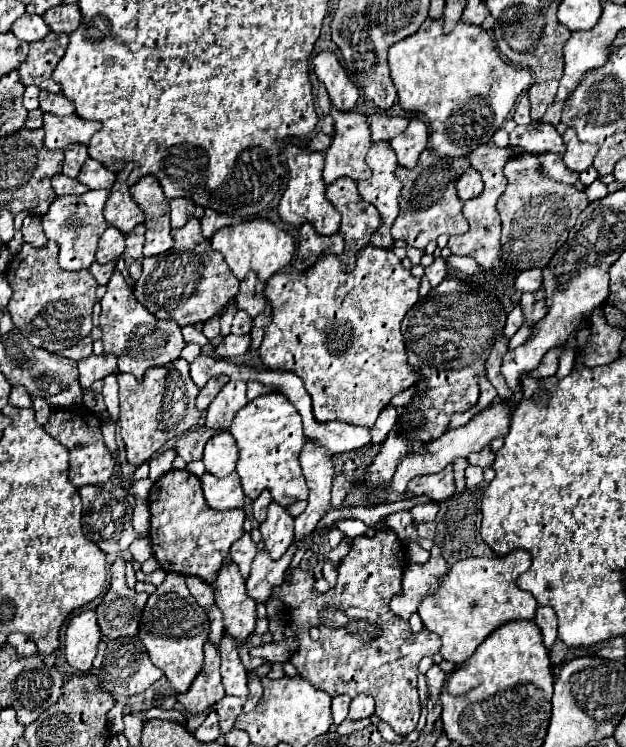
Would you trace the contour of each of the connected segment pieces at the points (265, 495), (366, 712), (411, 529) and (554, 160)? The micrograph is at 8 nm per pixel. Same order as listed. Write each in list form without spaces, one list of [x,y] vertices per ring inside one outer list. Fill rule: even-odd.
[[[263,490],[263,492],[253,500],[253,516],[255,516],[255,520],[257,520],[259,524],[265,520],[265,516],[267,516],[267,506],[269,506],[271,500],[273,500],[273,498],[271,498],[271,494],[269,494],[267,490]]]
[[[359,694],[357,698],[351,700],[351,708],[349,708],[349,720],[361,720],[361,718],[369,718],[373,714],[375,702],[371,696],[367,694]]]
[[[407,510],[389,514],[389,516],[385,518],[385,526],[389,526],[389,530],[391,530],[399,540],[403,540],[405,544],[417,542],[427,551],[430,551],[434,545],[434,541],[432,540],[419,538],[417,528],[415,528],[415,524],[413,524],[413,520],[411,520],[411,514],[409,514]]]
[[[535,154],[535,158],[539,160],[541,168],[539,172],[551,180],[559,180],[565,184],[575,184],[579,180],[579,172],[573,172],[569,168],[565,168],[563,160],[557,154]]]

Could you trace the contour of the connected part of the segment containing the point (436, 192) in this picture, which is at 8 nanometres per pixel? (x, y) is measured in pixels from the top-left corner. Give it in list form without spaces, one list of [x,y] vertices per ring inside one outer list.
[[[423,150],[415,170],[407,170],[403,166],[397,168],[397,178],[403,182],[401,198],[399,198],[399,216],[391,226],[393,240],[405,240],[407,246],[425,248],[437,236],[447,234],[465,234],[469,230],[467,220],[461,214],[461,200],[455,190],[455,168],[449,158],[443,158],[431,150]]]

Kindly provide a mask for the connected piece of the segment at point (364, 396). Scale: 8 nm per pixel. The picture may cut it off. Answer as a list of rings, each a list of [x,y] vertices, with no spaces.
[[[371,244],[365,246],[365,250],[359,252],[355,270],[349,272],[349,274],[339,268],[339,258],[335,254],[323,254],[323,258],[319,258],[319,262],[315,262],[315,266],[311,266],[311,270],[293,272],[293,274],[291,272],[279,272],[279,274],[271,276],[267,280],[267,286],[265,286],[265,296],[267,296],[269,304],[271,304],[273,320],[271,320],[271,324],[265,330],[263,342],[259,346],[259,356],[261,356],[261,360],[263,360],[263,364],[267,368],[271,368],[271,370],[291,370],[291,372],[295,372],[303,380],[307,392],[313,398],[315,420],[319,420],[319,422],[339,420],[339,422],[347,422],[347,424],[371,428],[375,424],[379,412],[389,404],[391,396],[395,396],[401,390],[411,388],[417,382],[419,376],[407,366],[407,354],[405,354],[405,344],[403,344],[403,336],[401,336],[401,320],[403,320],[405,312],[419,300],[419,280],[413,278],[409,274],[409,270],[405,270],[401,266],[401,260],[393,254],[393,250],[389,250],[389,248],[377,248],[377,246],[371,246]]]

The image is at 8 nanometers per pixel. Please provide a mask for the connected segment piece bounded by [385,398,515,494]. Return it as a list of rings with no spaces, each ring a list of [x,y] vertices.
[[[497,398],[493,400],[485,410],[481,410],[479,414],[475,414],[471,418],[469,424],[465,426],[459,426],[455,430],[447,430],[447,434],[443,434],[441,438],[433,440],[427,444],[427,454],[411,454],[407,452],[403,456],[403,460],[399,462],[393,478],[389,480],[389,484],[385,486],[387,494],[391,492],[405,492],[407,490],[407,482],[413,478],[413,476],[423,476],[423,474],[437,474],[441,472],[449,462],[453,462],[457,456],[467,456],[471,452],[479,452],[485,444],[489,444],[493,438],[497,436],[505,436],[507,430],[511,428],[511,414],[515,412],[515,404],[511,398]]]

